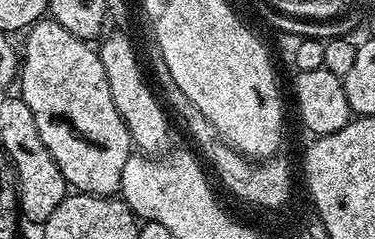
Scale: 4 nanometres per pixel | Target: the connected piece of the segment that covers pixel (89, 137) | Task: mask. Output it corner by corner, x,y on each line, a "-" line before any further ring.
41,20
27,31
28,39
24,42
24,54
22,50
22,65
18,70
18,90
19,97
30,108
30,112
34,112
34,124
38,128
38,136
42,136
42,144
46,144
46,148
50,152
50,156
54,156
54,160
58,164
58,168
62,172
62,176
68,181
69,187
73,191
82,194
102,194
112,196
120,189
120,181
122,180
122,170
124,169
127,158
133,154
134,147
132,145
132,137
126,128
126,124
122,120
122,116
118,112
118,108
114,104
114,96
110,96
110,84
106,80
106,68
102,68
102,60
99,53
95,49
92,50
85,39
74,36
70,32
66,32
66,28
62,28
62,24
51,20

